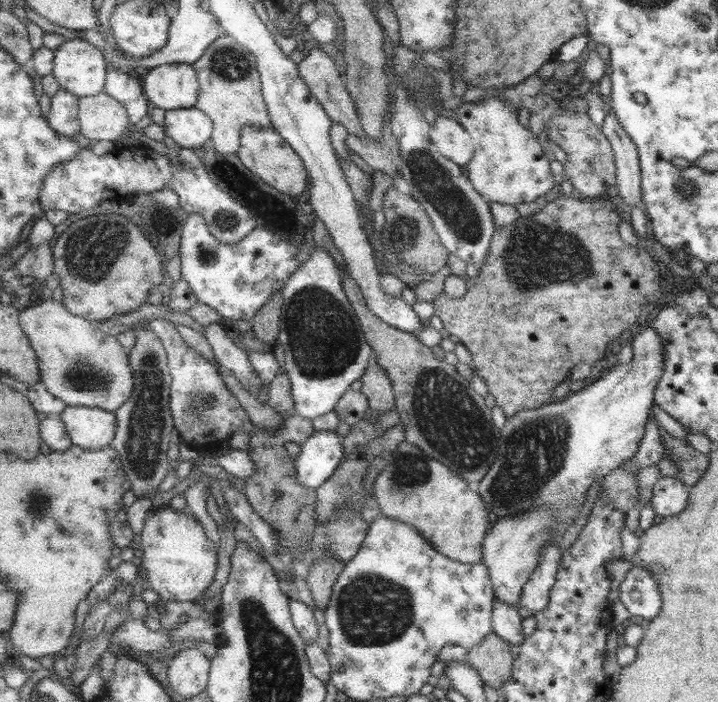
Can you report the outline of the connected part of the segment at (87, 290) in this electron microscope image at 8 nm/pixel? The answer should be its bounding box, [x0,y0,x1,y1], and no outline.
[53,214,168,324]

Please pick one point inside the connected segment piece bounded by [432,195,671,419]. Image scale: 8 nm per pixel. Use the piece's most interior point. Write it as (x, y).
(525, 329)

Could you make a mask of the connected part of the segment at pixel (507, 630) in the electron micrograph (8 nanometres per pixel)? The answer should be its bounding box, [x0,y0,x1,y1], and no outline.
[494,598,524,645]

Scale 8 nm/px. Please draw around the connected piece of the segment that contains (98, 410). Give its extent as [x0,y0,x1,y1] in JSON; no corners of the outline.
[61,405,119,450]

